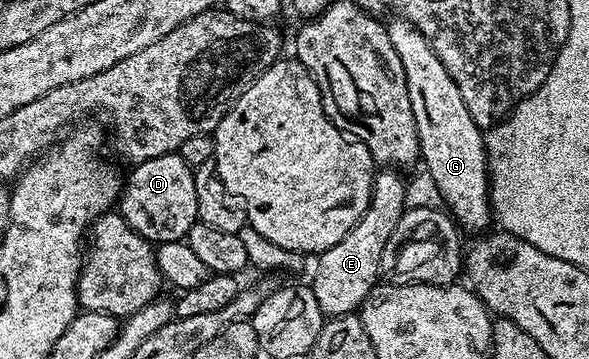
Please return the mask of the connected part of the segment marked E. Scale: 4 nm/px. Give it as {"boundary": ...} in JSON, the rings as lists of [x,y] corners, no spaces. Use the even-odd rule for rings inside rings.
{"boundary":[[[382,169],[374,176],[374,188],[368,209],[360,221],[332,249],[317,256],[318,268],[314,271],[314,296],[320,305],[323,316],[353,315],[361,308],[373,287],[379,286],[380,253],[392,237],[392,229],[400,217],[408,210],[406,203],[406,183],[394,169]]]}

